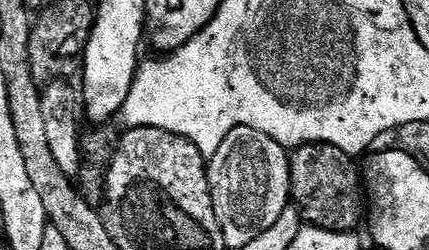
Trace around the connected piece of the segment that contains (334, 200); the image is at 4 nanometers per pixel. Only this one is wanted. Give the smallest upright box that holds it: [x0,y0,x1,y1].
[289,142,361,232]

